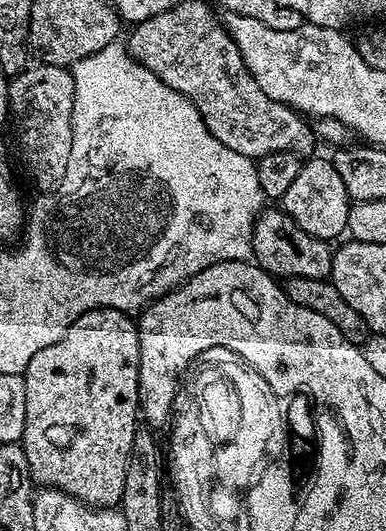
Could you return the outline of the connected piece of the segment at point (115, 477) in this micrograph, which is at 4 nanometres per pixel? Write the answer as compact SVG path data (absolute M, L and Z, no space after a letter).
M96 308L78 316L67 333L53 346L47 346L33 356L23 376L25 382L25 434L21 441L21 453L28 462L31 478L36 485L43 488L56 488L69 494L82 504L93 508L115 508L122 501L125 490L126 474L131 465L134 450L134 436L141 424L141 405L139 403L139 367L141 366L141 346L139 345L139 329L136 321L126 312L118 312L115 308Z

